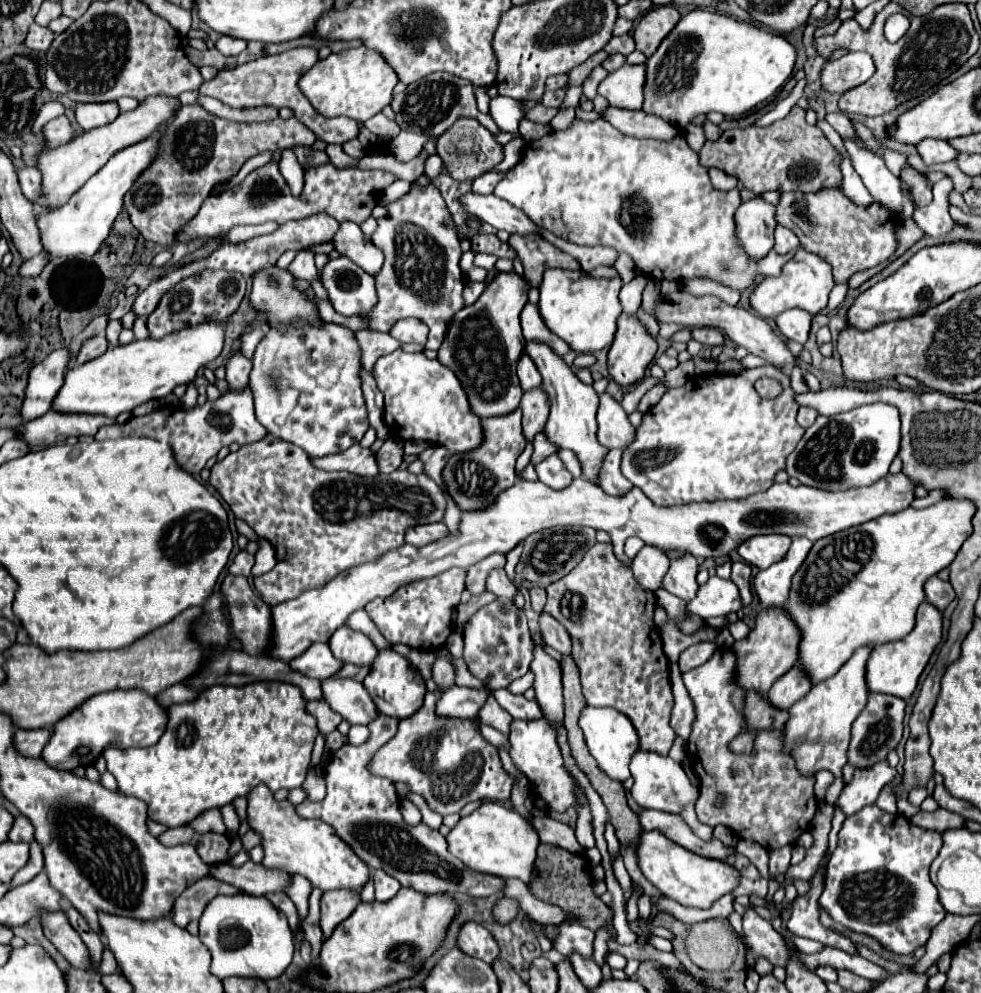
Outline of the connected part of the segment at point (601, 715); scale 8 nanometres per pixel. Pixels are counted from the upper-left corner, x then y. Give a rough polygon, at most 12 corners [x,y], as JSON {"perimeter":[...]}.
{"perimeter":[[586,706],[580,728],[598,768],[630,778],[638,750],[632,722],[614,708]]}

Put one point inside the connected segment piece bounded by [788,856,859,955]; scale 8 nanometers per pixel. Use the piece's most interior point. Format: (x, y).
(805, 921)

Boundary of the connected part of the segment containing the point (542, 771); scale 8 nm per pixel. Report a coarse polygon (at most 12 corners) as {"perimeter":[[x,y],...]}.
{"perimeter":[[512,720],[510,756],[548,808],[576,804],[556,732]]}

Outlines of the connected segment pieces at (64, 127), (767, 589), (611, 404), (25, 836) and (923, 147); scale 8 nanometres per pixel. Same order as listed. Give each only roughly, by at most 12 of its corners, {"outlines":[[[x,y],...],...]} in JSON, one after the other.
{"outlines":[[[66,116],[44,126],[50,148],[72,140],[72,126]],[[792,538],[784,560],[760,570],[754,590],[764,610],[782,608],[812,542]],[[610,394],[600,396],[598,442],[626,450],[636,428]],[[18,816],[8,838],[12,842],[34,840],[34,826]],[[926,138],[918,148],[926,166],[952,162],[958,150],[946,140]]]}

